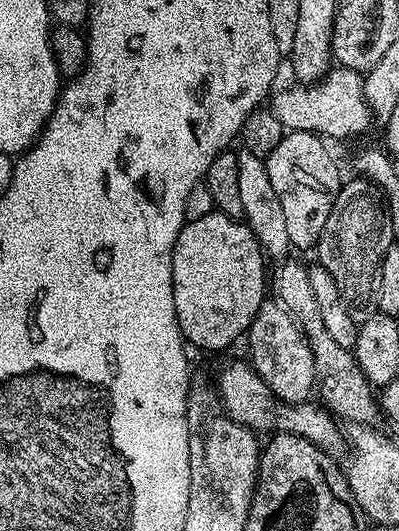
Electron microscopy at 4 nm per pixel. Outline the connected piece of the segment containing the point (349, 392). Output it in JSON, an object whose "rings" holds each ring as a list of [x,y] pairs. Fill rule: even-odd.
{"rings":[[[292,259],[284,260],[275,269],[275,274],[270,274],[269,277],[269,289],[276,293],[277,296],[283,300],[283,305],[287,309],[292,309],[295,312],[297,320],[303,324],[302,336],[305,338],[307,345],[311,349],[311,354],[315,360],[315,379],[317,382],[317,393],[323,396],[322,404],[326,406],[328,410],[336,418],[342,419],[342,417],[348,417],[349,420],[355,421],[356,426],[359,427],[375,427],[378,426],[380,417],[381,421],[381,405],[377,400],[376,390],[373,388],[370,381],[368,381],[365,374],[361,371],[361,367],[355,361],[354,352],[345,347],[341,347],[337,342],[330,337],[329,331],[325,331],[325,323],[321,323],[321,311],[317,311],[317,299],[313,299],[313,286],[309,283],[309,275],[307,274],[308,266],[298,265],[297,262],[291,261]]]}

